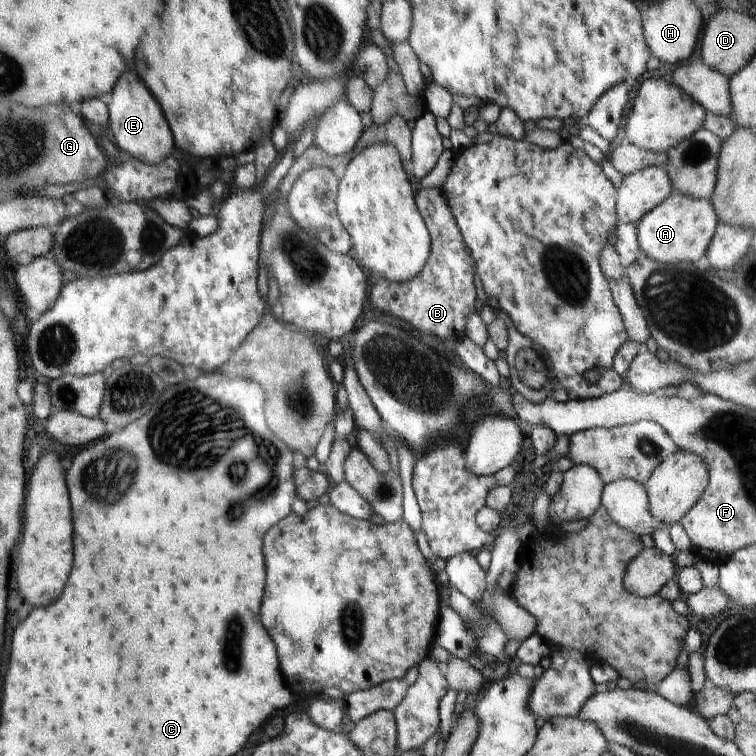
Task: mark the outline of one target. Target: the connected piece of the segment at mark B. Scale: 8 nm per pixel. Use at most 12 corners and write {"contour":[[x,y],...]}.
{"contour":[[440,188],[416,206],[431,238],[406,282],[380,278],[374,308],[444,342],[475,312],[473,257]]}

